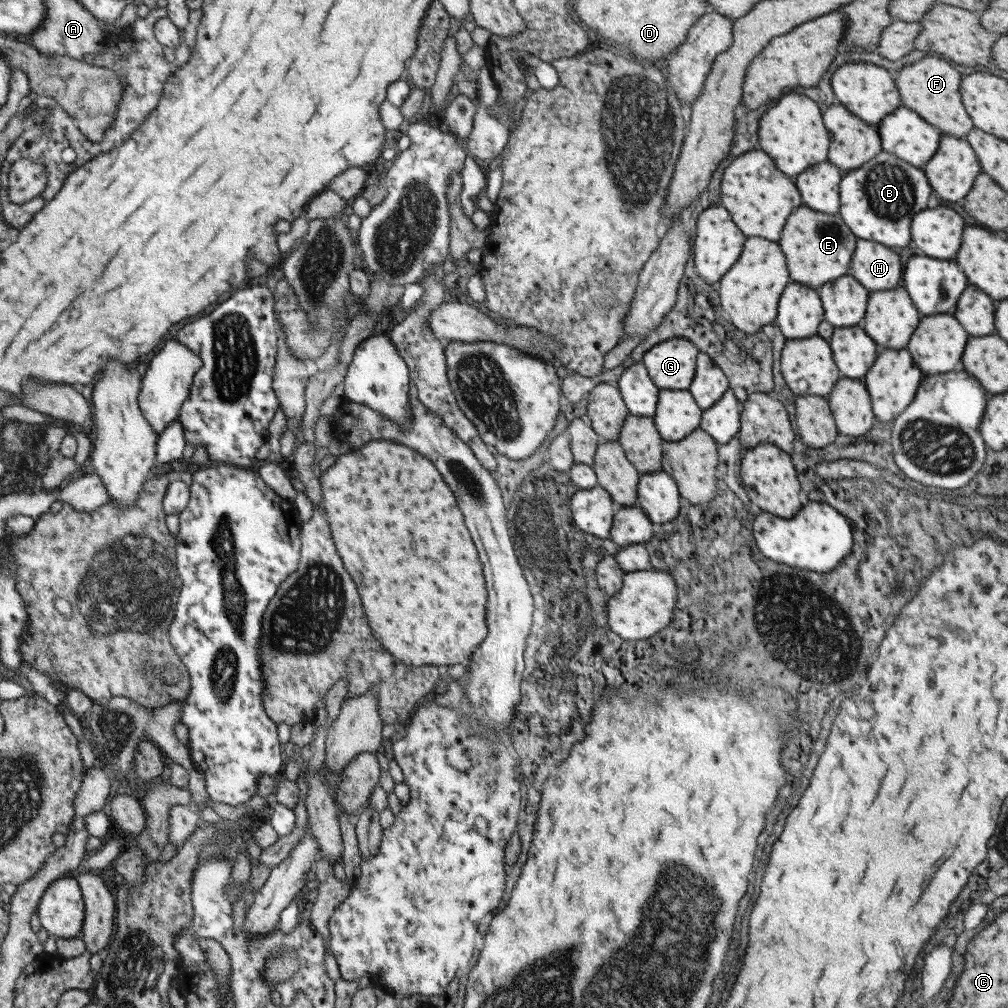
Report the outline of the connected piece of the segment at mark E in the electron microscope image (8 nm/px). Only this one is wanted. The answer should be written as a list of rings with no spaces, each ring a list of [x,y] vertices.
[[[800,206],[790,214],[782,230],[780,248],[786,256],[790,278],[817,290],[822,284],[832,282],[850,270],[852,256],[856,250],[856,236],[846,226],[839,212],[835,215],[822,214]]]

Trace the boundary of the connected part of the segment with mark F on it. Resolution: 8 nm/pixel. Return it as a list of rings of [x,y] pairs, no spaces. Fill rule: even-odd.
[[[929,55],[902,68],[896,78],[896,88],[904,106],[918,112],[928,124],[934,124],[944,134],[964,138],[972,130],[972,120],[960,100],[960,76],[962,74],[952,68],[946,58]]]

